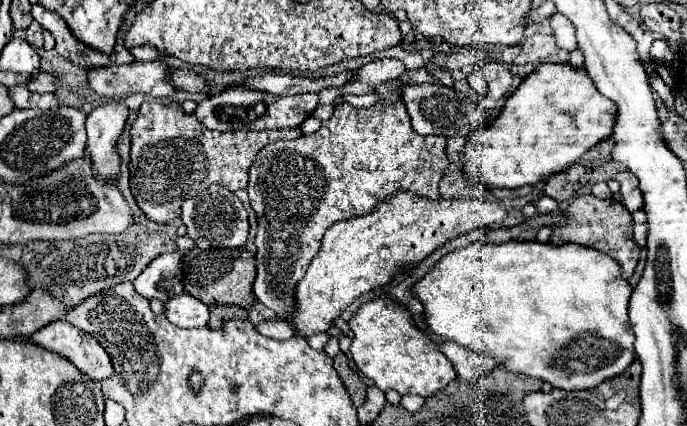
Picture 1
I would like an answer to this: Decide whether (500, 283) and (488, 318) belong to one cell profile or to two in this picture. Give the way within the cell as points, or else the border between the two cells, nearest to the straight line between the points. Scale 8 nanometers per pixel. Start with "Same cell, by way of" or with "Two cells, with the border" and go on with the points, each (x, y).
Same cell, by way of (504, 303)

